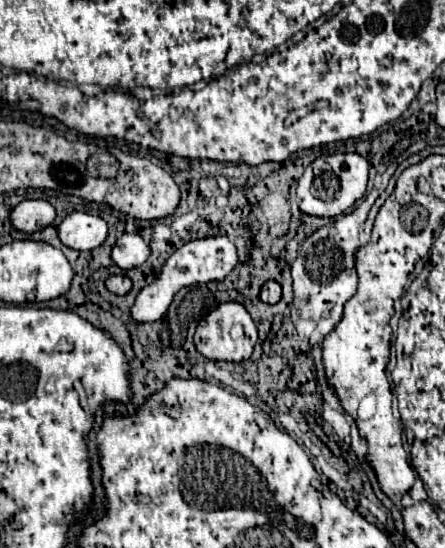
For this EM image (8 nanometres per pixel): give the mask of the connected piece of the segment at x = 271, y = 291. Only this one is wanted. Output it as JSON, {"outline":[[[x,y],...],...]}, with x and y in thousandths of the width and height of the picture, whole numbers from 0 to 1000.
{"outline":[[[604,511],[587,526],[587,547],[596,555],[622,555],[631,547],[631,518],[618,511]]]}

